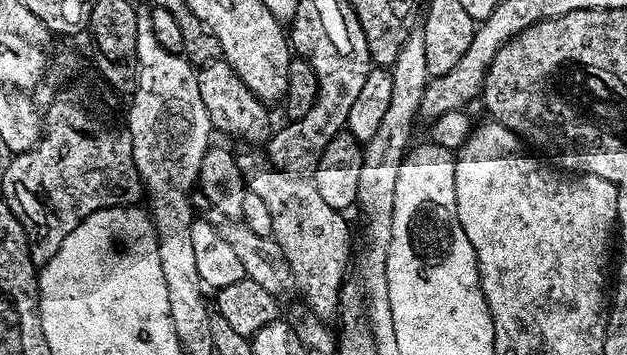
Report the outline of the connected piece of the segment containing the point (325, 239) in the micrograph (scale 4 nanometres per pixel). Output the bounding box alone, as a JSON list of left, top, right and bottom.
[236,147,354,321]

